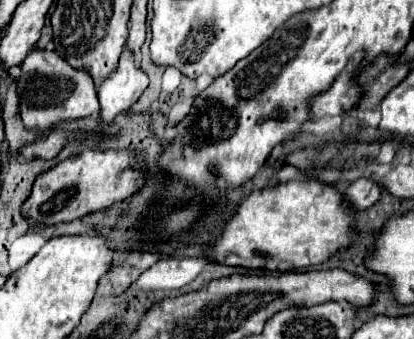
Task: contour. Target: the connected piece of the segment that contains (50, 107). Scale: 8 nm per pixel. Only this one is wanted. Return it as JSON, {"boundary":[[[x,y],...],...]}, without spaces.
{"boundary":[[[33,50],[21,64],[21,70],[29,72],[17,80],[17,94],[21,98],[21,120],[25,128],[47,132],[65,120],[99,114],[99,100],[95,94],[93,78],[83,70],[71,68],[59,54],[49,50]]]}

